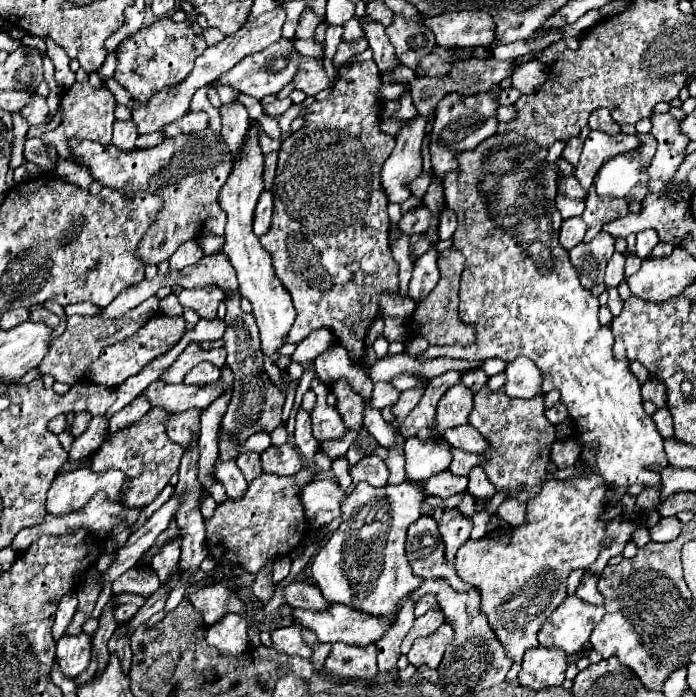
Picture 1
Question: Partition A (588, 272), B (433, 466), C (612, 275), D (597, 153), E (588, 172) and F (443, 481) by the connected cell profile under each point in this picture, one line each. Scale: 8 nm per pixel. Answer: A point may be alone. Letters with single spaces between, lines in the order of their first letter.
A
B
C
D E
F

